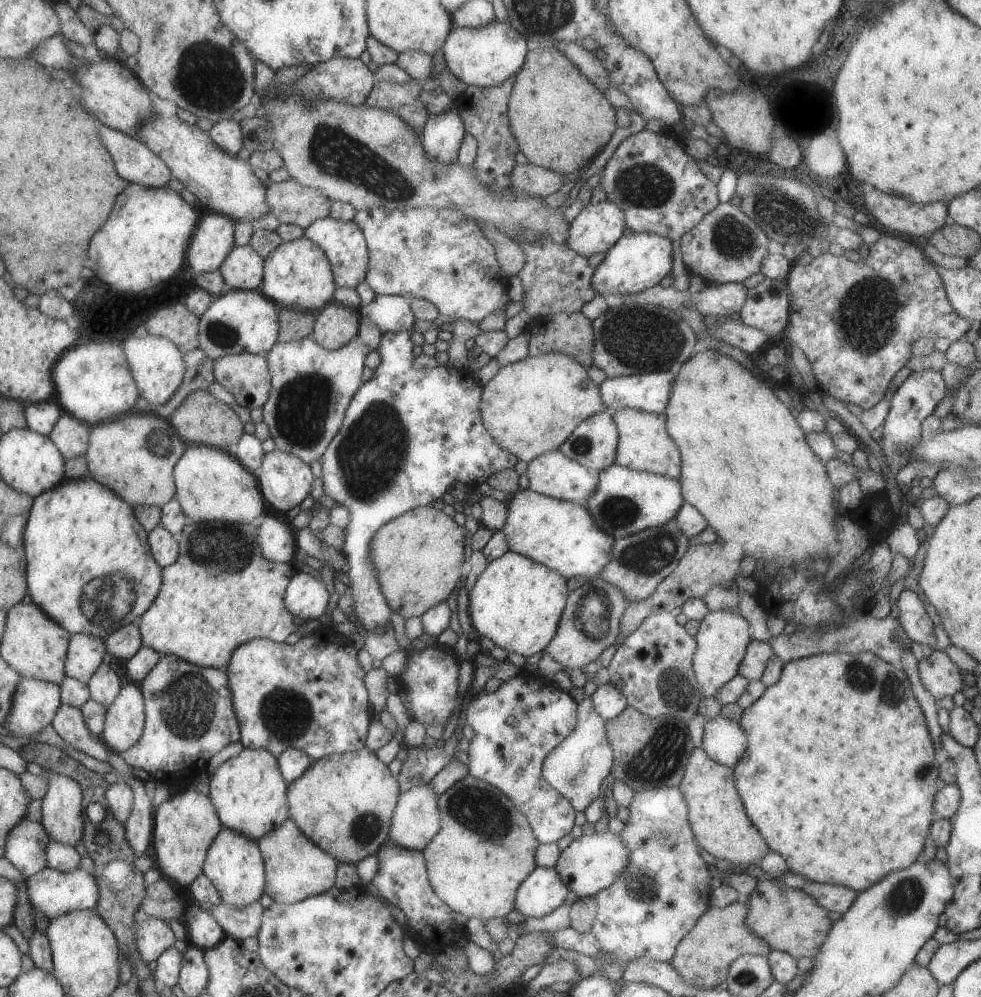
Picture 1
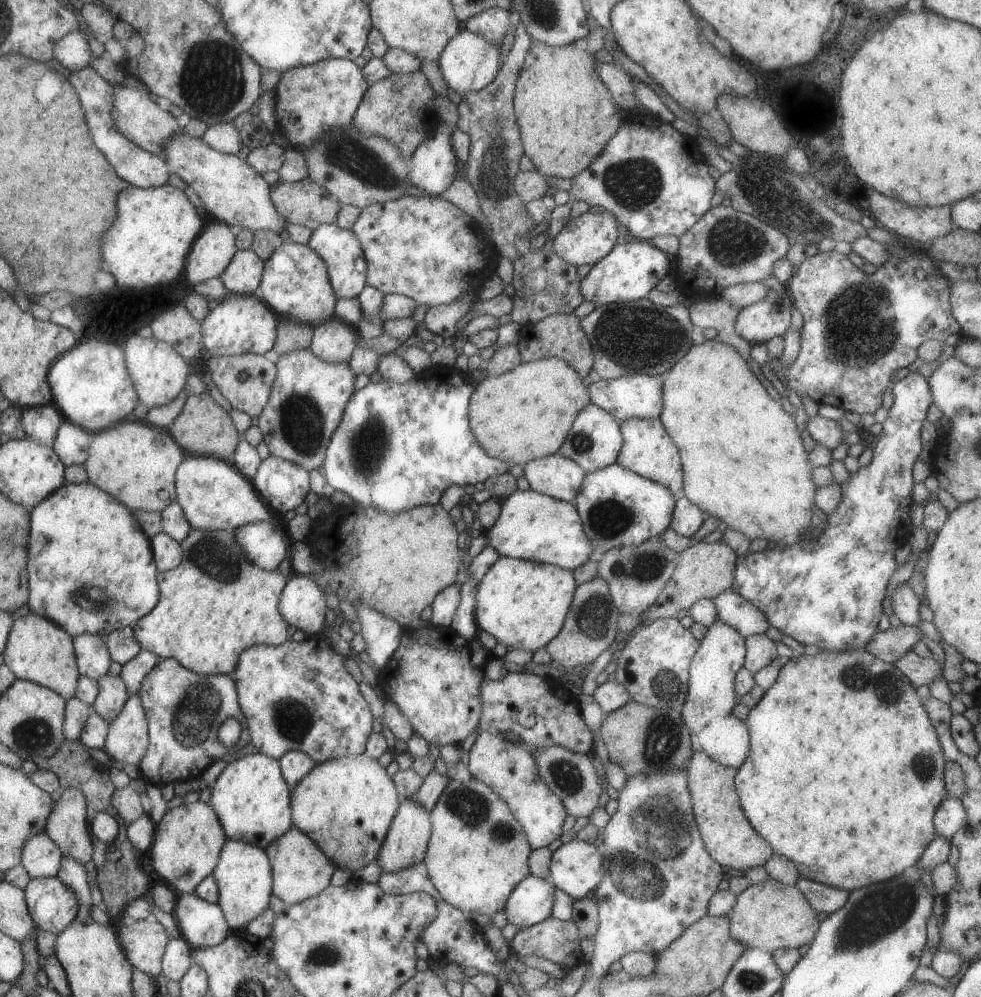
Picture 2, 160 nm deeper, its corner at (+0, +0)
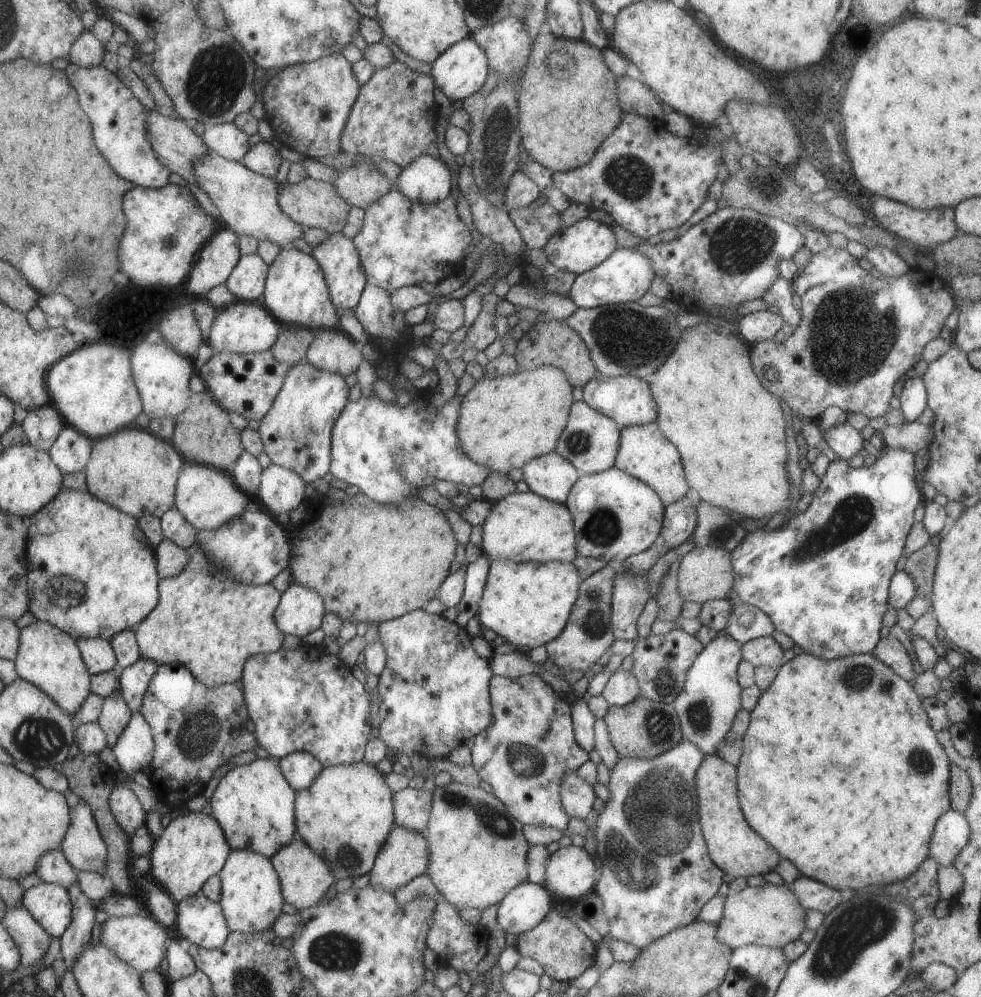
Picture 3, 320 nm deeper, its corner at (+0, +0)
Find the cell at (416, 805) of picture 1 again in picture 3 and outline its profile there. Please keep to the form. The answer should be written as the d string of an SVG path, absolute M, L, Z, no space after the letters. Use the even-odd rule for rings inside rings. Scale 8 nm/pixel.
M395 824L387 835L385 842L379 848L374 858L373 866L368 872L369 884L379 887L387 892L392 892L412 878L425 874L428 865L428 844L425 834L397 827Z

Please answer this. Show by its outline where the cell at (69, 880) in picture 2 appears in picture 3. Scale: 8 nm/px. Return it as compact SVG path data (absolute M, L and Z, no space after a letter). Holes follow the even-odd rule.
M73 883L66 889L72 904L72 917L69 926L63 931L60 940L59 956L65 968L70 969L76 956L91 942L91 927L94 923L95 908L83 892L79 890L77 883Z

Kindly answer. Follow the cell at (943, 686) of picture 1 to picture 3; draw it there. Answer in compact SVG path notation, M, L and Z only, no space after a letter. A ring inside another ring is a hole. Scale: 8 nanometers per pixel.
M889 634L880 638L871 654L888 666L899 678L910 683L912 670L909 660L909 652L901 645L901 642Z

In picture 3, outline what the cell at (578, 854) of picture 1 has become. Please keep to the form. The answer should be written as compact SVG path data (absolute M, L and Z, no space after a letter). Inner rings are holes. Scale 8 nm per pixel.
M569 845L555 850L548 856L544 875L543 887L571 903L594 890L595 866L581 847Z

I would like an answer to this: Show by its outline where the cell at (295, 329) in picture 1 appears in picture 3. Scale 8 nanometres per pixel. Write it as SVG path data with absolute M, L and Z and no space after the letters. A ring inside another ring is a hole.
M282 327L269 351L275 360L285 363L291 368L293 365L305 361L306 350L313 337L313 330L305 327Z

